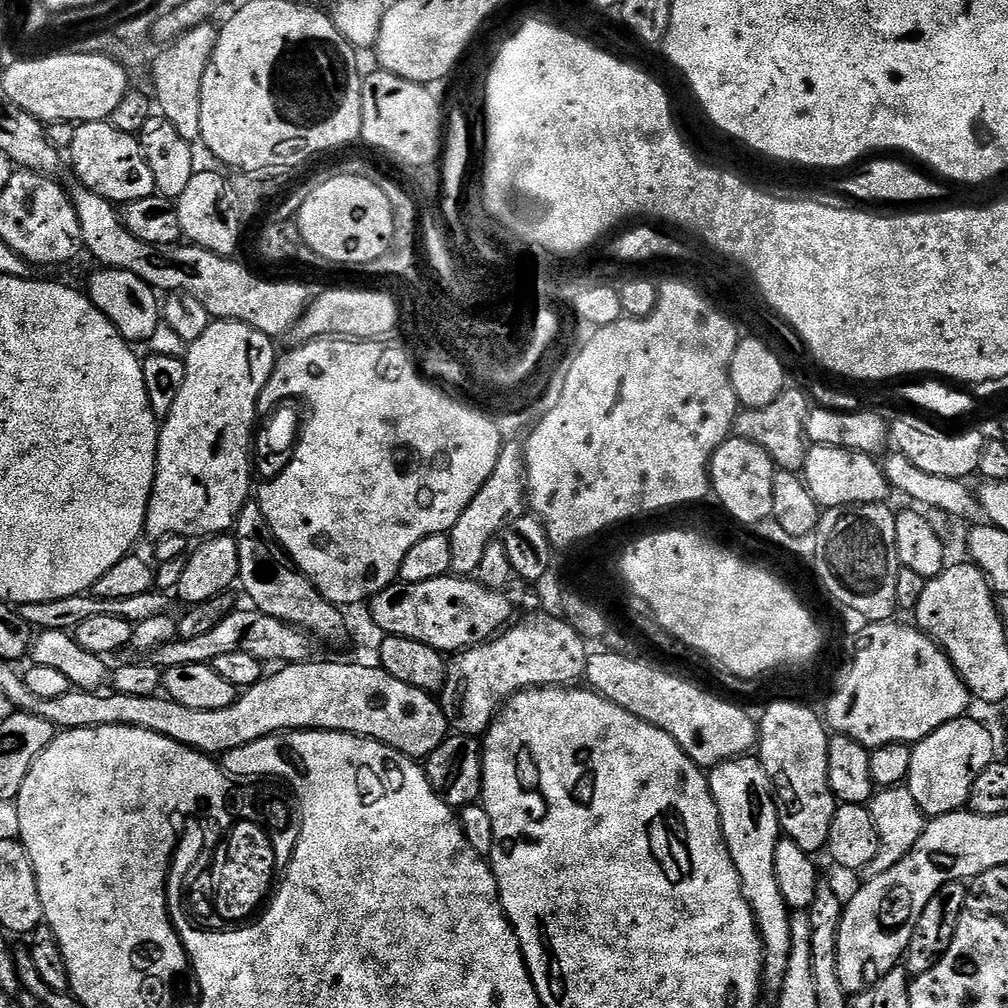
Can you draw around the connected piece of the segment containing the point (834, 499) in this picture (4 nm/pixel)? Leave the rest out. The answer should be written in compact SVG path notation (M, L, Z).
M809 447L802 475L810 494L814 494L824 510L844 508L848 504L882 504L889 499L890 489L883 467L865 452L852 452L848 448Z

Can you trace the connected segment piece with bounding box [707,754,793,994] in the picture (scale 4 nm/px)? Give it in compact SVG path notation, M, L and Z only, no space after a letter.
M752 754L716 765L707 773L707 777L712 797L718 806L724 841L730 850L730 858L734 858L734 866L742 882L742 892L752 907L756 928L764 943L763 987L776 994L786 978L792 945L790 922L793 913L786 906L786 898L782 898L782 890L778 890L778 878L774 878L774 850L778 850L782 833L772 785L768 783L768 776L759 759Z

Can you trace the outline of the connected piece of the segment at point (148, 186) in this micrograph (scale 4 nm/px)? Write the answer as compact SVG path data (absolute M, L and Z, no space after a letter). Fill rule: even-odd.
M108 120L76 124L70 155L79 183L117 206L141 200L156 192L154 174L150 174L150 166L146 166L139 139L118 130Z

